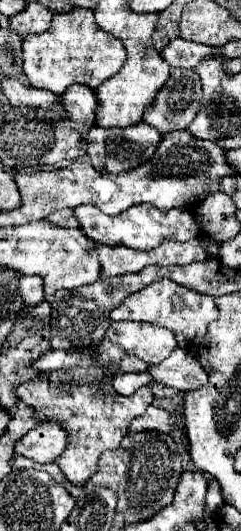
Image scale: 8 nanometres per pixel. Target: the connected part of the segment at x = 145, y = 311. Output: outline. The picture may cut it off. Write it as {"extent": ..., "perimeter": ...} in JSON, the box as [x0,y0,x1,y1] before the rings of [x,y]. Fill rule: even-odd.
{"extent":[111,278,217,352],"perimeter":[[[159,278],[145,286],[143,290],[131,294],[123,304],[119,304],[111,312],[111,320],[137,320],[137,322],[151,322],[155,326],[163,326],[171,330],[179,342],[179,348],[185,352],[193,350],[203,342],[203,336],[207,332],[207,326],[217,318],[217,306],[215,298],[209,294],[199,294],[195,290],[189,290],[177,282],[171,282],[169,278]]]}

